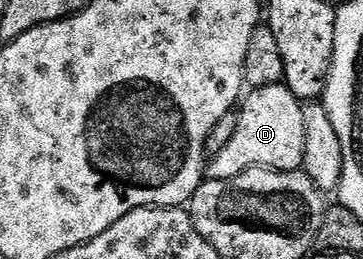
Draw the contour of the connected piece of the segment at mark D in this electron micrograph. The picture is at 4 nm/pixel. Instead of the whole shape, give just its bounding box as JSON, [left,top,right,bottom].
[206,83,308,179]

